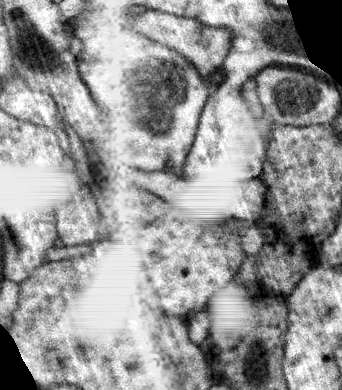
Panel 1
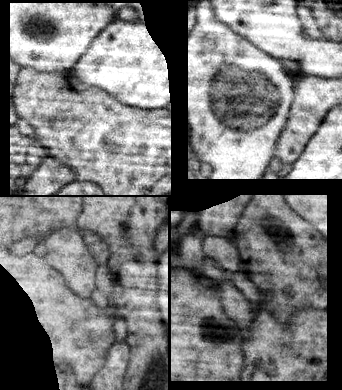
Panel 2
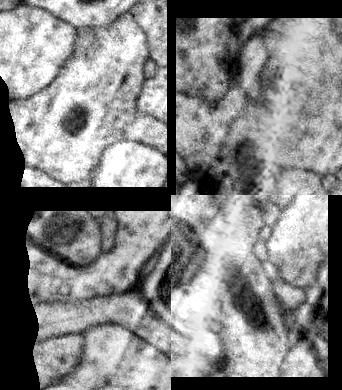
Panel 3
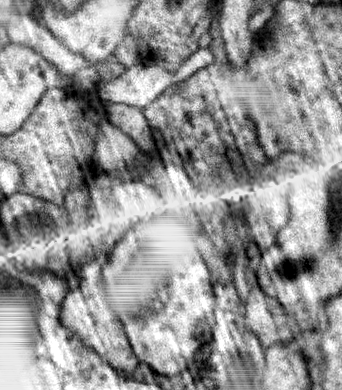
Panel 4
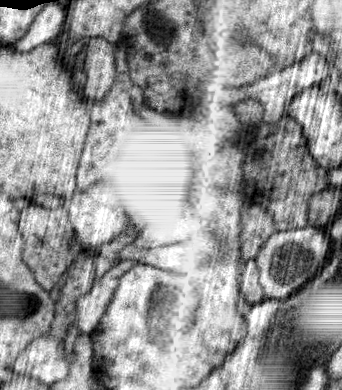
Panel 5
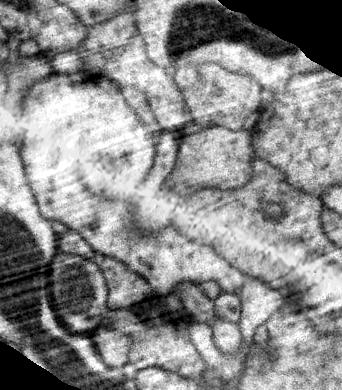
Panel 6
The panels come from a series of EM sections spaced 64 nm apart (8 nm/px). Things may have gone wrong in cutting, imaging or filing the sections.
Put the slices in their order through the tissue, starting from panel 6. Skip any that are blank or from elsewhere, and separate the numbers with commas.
6, 5, 4, 1, 2, 3

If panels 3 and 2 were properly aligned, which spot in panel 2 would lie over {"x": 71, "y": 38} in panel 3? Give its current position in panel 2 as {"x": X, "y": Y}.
{"x": 87, "y": 68}

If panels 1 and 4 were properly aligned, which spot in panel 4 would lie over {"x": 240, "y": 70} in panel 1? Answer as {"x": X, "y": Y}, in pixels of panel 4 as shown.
{"x": 55, "y": 281}

